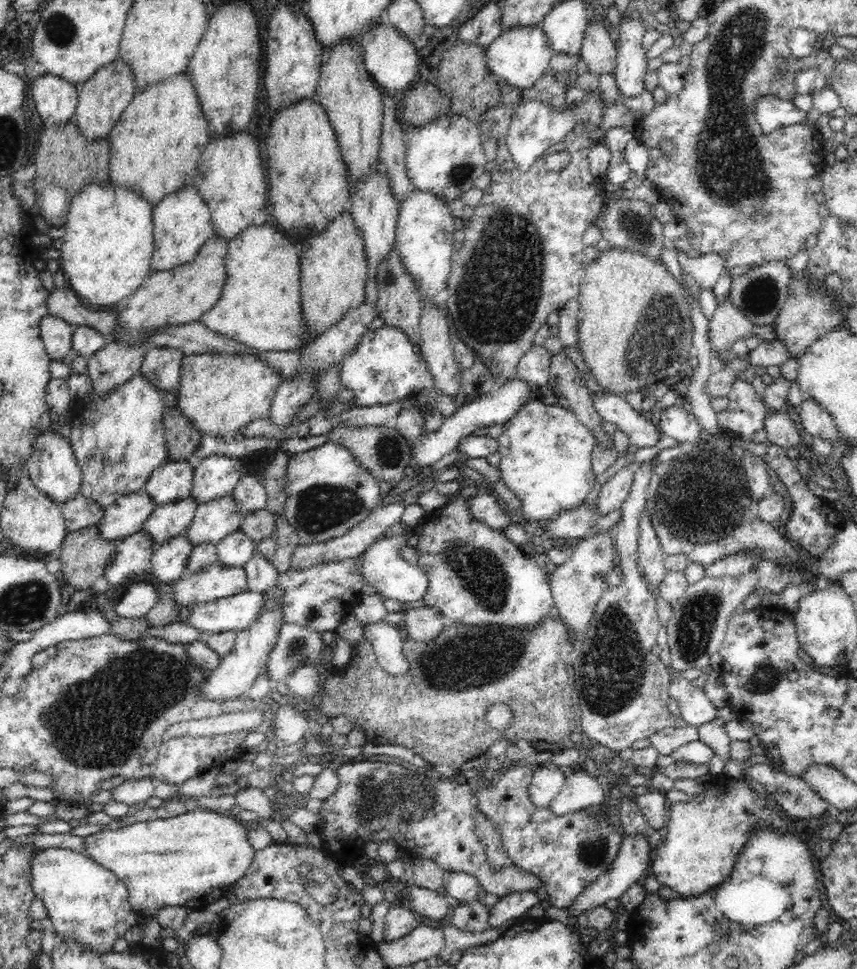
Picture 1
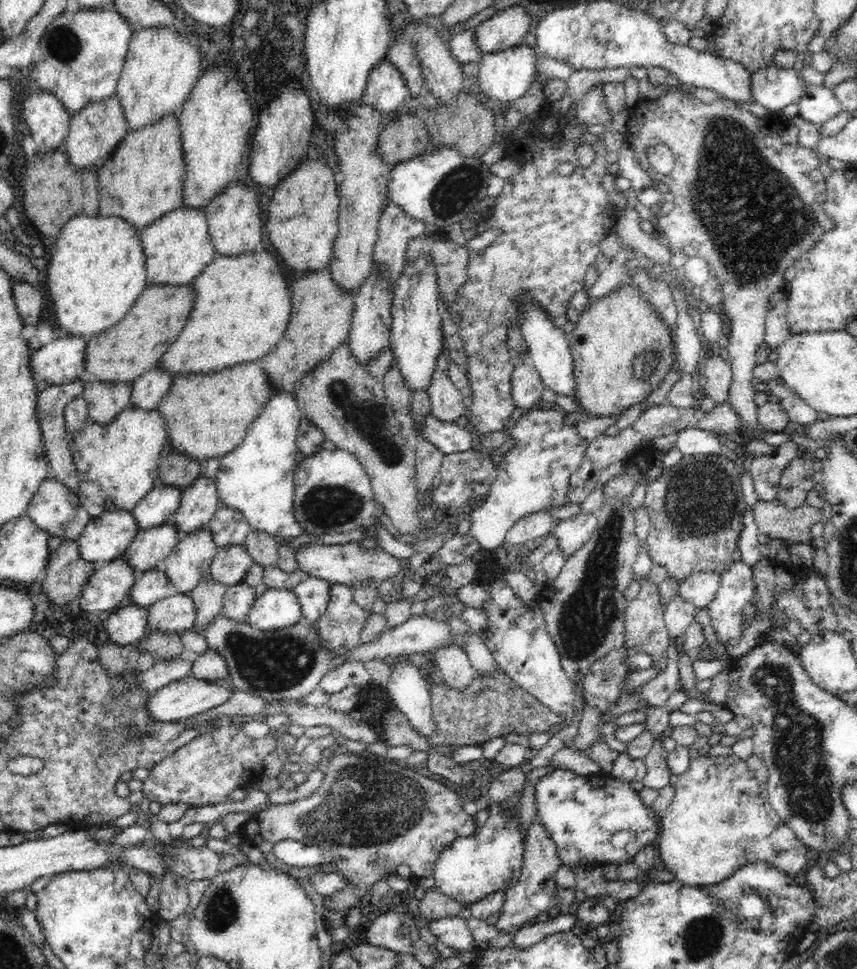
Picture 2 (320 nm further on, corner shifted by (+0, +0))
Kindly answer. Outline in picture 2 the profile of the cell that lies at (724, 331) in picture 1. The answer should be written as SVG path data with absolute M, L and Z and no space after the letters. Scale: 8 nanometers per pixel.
M711 351L708 353L710 357L706 359L704 367L704 376L706 376L706 384L704 394L708 394L716 405L728 401L728 392L732 382L731 363L726 363L720 355Z

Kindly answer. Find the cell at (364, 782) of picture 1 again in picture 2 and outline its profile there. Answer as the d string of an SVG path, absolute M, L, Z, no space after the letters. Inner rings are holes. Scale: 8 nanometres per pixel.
M338 754L326 760L324 764L325 778L318 790L293 803L270 804L265 810L255 812L240 828L244 840L249 840L260 852L264 860L292 875L296 880L310 880L317 872L336 871L344 875L345 885L339 894L324 897L324 907L328 911L347 914L349 910L360 904L362 897L372 892L372 886L378 880L387 880L387 876L396 875L400 864L407 864L414 878L424 878L433 874L435 862L461 836L474 836L476 824L474 815L466 814L463 809L460 793L450 790L432 778L422 776L414 768L403 763L392 762L385 757L366 754ZM281 840L301 840L308 843L331 847L332 860L326 865L297 867L282 864L273 853L274 845Z

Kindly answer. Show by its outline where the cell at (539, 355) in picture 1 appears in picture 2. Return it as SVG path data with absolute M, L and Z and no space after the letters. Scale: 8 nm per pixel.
M529 362L517 364L511 376L511 395L515 408L530 411L540 400L545 384L539 372Z

